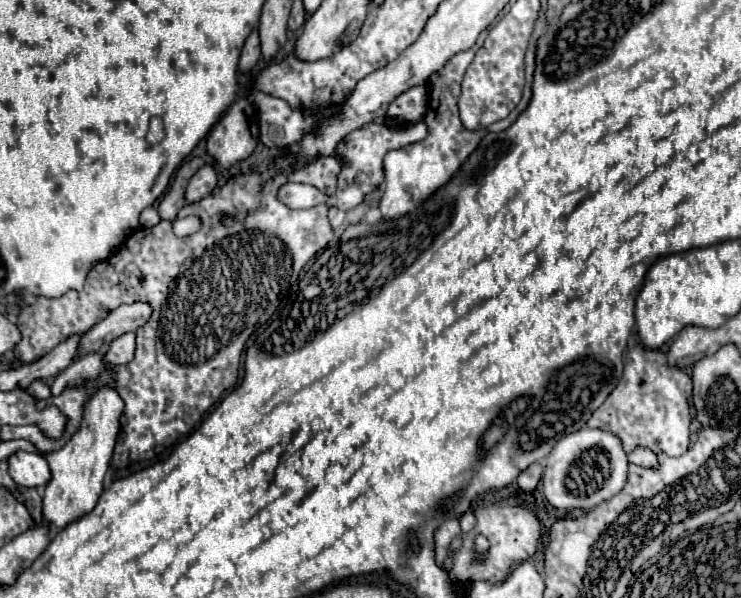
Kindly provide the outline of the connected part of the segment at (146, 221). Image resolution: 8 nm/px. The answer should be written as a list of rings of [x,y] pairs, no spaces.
[[[156,202],[152,206],[142,211],[140,218],[139,218],[139,223],[142,227],[151,228],[161,221],[161,218],[157,210],[158,204],[159,203]]]

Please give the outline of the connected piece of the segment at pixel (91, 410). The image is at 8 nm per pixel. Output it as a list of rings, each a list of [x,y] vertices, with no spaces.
[[[112,385],[98,387],[86,401],[82,423],[72,435],[72,439],[58,451],[42,453],[52,471],[52,477],[44,489],[44,521],[52,527],[64,527],[76,521],[84,513],[90,513],[94,509],[94,503],[98,503],[120,431],[122,411],[124,403],[118,391]]]

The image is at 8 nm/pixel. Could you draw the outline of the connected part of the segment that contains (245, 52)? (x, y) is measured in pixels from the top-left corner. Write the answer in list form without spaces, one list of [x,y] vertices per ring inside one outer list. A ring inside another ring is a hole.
[[[258,27],[250,33],[250,37],[246,39],[244,47],[242,47],[242,55],[240,55],[240,71],[250,71],[258,61],[260,61],[262,53],[260,53],[260,43],[258,43]]]

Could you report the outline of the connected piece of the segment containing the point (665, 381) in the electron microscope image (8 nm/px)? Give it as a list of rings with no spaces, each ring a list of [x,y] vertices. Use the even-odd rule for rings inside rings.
[[[636,343],[624,353],[622,379],[602,403],[602,407],[594,411],[586,425],[610,431],[620,437],[626,453],[638,445],[644,445],[654,453],[664,451],[670,457],[680,457],[688,451],[690,445],[690,395],[692,379],[686,369],[670,367],[664,351],[644,349]]]

